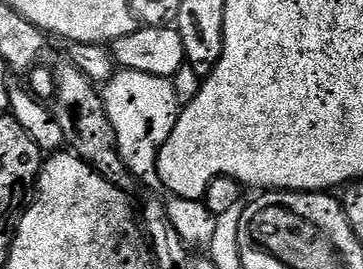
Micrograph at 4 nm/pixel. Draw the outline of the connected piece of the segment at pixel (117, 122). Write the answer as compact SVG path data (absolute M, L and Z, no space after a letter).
M117 70L103 84L102 100L104 116L108 118L116 144L125 168L133 171L140 179L152 179L156 174L156 159L166 137L176 124L178 102L172 79L159 79L150 73Z

